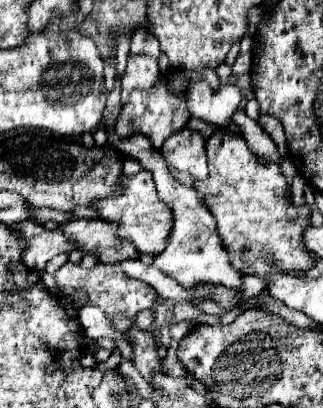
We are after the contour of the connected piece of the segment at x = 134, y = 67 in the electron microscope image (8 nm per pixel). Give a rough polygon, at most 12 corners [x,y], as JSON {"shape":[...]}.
{"shape":[[128,56],[122,102],[132,90],[150,90],[160,78],[158,62]]}

